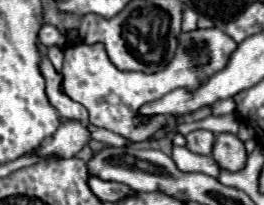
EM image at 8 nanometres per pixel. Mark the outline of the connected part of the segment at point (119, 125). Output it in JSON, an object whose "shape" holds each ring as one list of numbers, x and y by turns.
{"shape":[[219,27,211,29,193,29,183,31,177,37,177,51,173,59,157,73,145,75,143,71,121,71,113,67,109,57,105,55,105,47,101,43,69,43,63,49,63,91,77,103,81,103,89,111,89,123,95,127,109,129,129,141,145,141,153,133,157,133,161,127,175,123,177,117,173,115,153,115,153,119,141,119,137,111,151,101,161,99,169,91,181,87,187,91,195,91,197,85,209,81,217,73,217,69,223,69,229,55,237,49,237,43,223,33]]}

